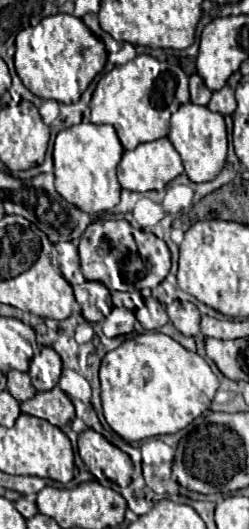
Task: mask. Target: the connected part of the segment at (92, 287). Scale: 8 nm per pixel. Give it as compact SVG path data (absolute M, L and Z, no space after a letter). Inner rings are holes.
M86 281L83 284L74 286L74 296L80 305L81 314L90 323L104 321L104 318L112 311L110 291L100 282ZM107 306L110 310L107 310Z

